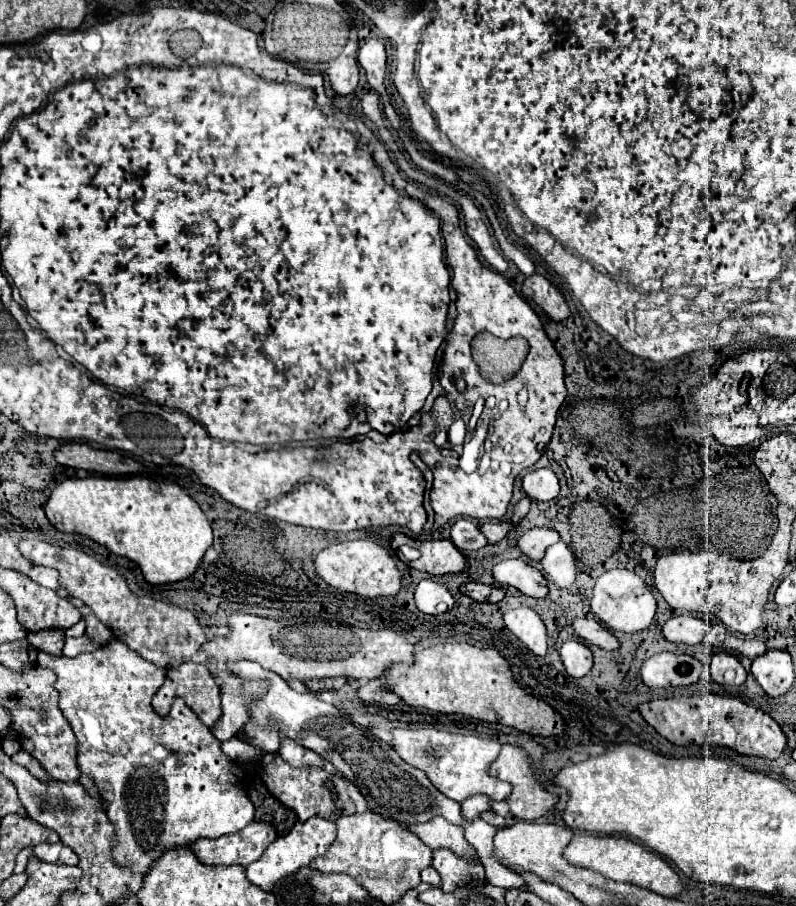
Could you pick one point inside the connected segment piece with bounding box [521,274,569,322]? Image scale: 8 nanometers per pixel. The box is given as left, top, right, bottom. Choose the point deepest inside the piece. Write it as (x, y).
(540, 290)

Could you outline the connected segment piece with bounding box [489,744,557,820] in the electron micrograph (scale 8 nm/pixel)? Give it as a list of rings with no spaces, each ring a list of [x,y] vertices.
[[[505,744],[501,748],[499,758],[489,766],[489,774],[513,784],[513,792],[505,802],[509,804],[509,812],[515,814],[517,818],[525,820],[541,818],[557,802],[555,794],[549,794],[537,784],[525,750],[517,746]]]

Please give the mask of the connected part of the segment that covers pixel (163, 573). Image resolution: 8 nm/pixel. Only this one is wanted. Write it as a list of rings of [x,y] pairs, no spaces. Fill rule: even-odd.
[[[89,476],[89,478],[69,478],[63,480],[49,496],[45,504],[45,514],[49,522],[59,532],[77,532],[97,544],[105,546],[117,556],[125,556],[131,562],[139,564],[143,578],[149,584],[171,584],[187,580],[197,570],[205,550],[213,544],[213,530],[201,508],[195,500],[175,482],[153,480],[149,476],[127,476],[127,478],[109,478],[109,476]]]

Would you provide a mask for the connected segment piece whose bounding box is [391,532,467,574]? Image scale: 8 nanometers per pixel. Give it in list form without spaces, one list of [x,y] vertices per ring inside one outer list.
[[[401,532],[391,536],[391,548],[397,552],[401,544],[413,546],[421,552],[417,560],[407,562],[411,568],[427,572],[427,574],[449,574],[449,572],[461,572],[467,568],[467,562],[463,554],[455,548],[451,540],[415,540]]]

